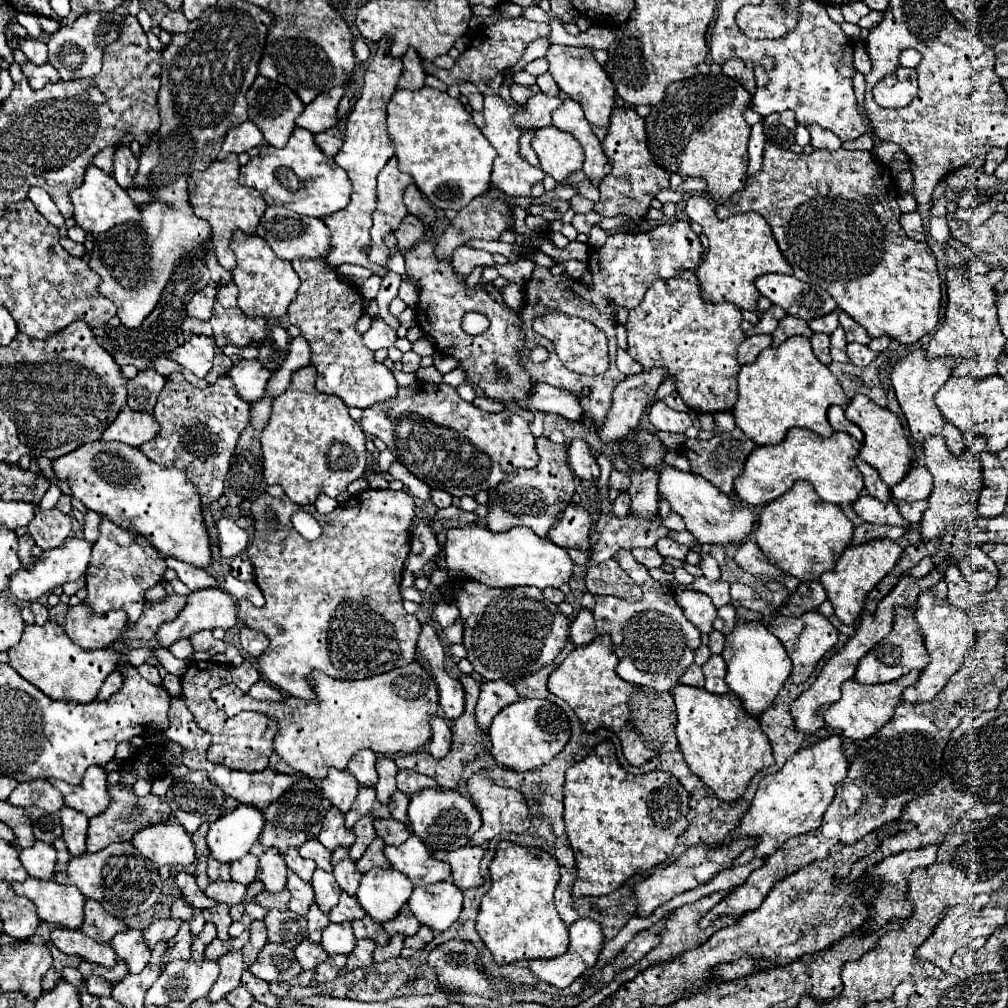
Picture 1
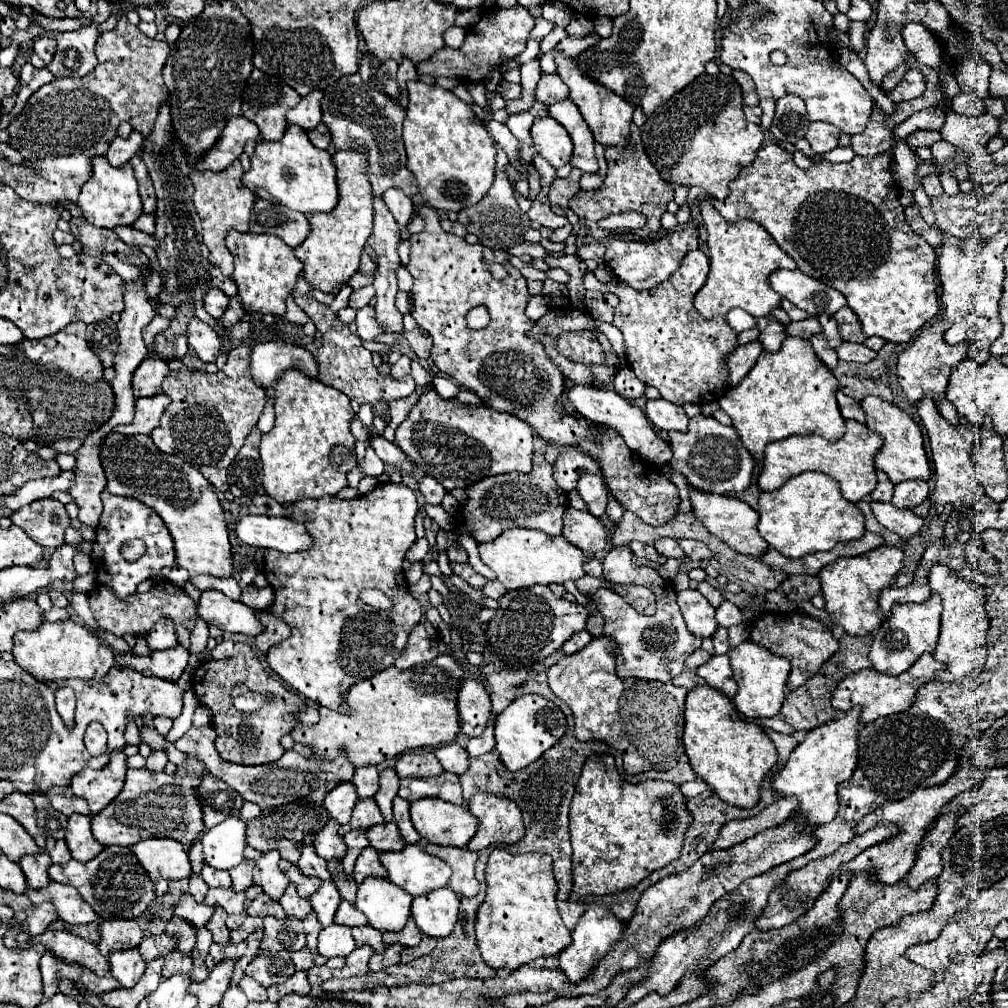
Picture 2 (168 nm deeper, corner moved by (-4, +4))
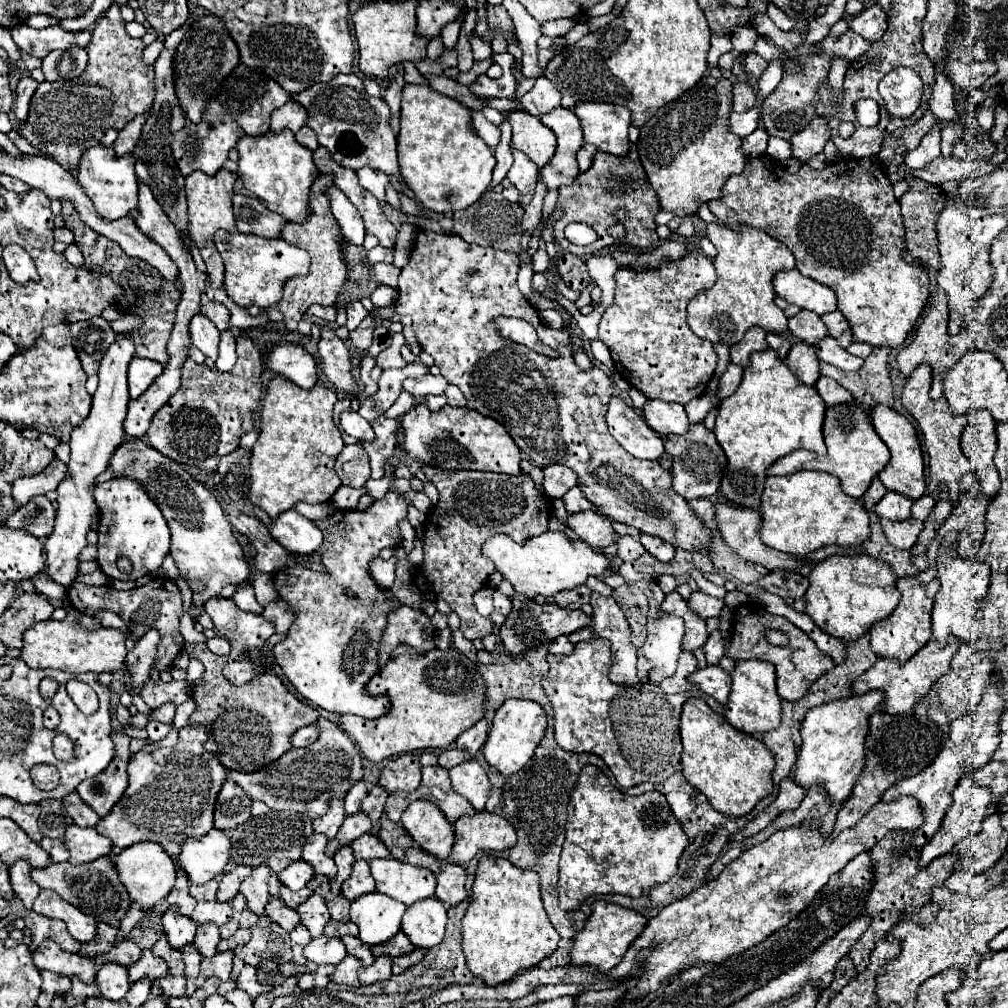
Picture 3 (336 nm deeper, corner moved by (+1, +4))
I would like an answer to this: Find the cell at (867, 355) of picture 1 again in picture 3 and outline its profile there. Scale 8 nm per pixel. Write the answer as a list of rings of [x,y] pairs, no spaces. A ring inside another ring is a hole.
[[[824,337],[818,345],[816,345],[816,353],[820,357],[820,361],[836,365],[844,371],[856,371],[858,367],[862,367],[864,359],[850,355],[844,347],[840,347],[840,343],[834,337]]]

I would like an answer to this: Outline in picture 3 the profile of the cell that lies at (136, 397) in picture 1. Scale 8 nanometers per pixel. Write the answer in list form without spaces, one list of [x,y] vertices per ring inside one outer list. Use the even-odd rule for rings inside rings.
[[[134,357],[128,367],[128,391],[132,399],[138,399],[160,375],[162,375],[162,365],[154,363],[150,359],[138,359]]]

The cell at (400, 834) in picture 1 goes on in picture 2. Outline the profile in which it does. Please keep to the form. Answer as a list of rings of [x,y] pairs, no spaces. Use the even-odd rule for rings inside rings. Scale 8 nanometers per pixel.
[[[381,823],[379,827],[371,827],[371,831],[367,831],[367,839],[369,839],[369,847],[373,847],[379,853],[399,851],[405,847],[403,839],[399,839],[399,831],[395,823]]]

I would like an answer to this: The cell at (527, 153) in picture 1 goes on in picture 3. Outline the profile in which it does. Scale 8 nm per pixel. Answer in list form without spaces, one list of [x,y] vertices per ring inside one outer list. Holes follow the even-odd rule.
[[[538,181],[532,201],[524,207],[524,221],[522,221],[524,231],[530,231],[530,233],[534,233],[534,231],[536,231],[536,227],[538,227],[538,223],[540,223],[540,217],[542,217],[542,203],[544,203],[546,193],[548,193],[546,183]]]

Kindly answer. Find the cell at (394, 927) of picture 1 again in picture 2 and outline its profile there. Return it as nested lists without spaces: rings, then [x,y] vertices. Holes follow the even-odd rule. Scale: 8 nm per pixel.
[[[409,919],[405,929],[399,931],[399,933],[383,933],[383,943],[385,945],[403,945],[403,947],[415,947],[419,941],[421,941],[421,931],[415,927],[415,921]]]

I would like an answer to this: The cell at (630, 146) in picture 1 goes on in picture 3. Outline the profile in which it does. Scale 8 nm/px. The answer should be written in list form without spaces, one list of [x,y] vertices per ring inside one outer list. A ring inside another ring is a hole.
[[[634,145],[630,147],[630,153],[626,157],[616,157],[616,155],[610,155],[610,153],[596,153],[594,161],[592,161],[592,167],[588,169],[588,173],[580,173],[574,179],[572,185],[560,187],[558,205],[564,207],[566,215],[560,221],[554,223],[554,235],[556,235],[556,243],[564,251],[568,251],[568,253],[574,253],[574,255],[582,255],[582,253],[592,255],[598,249],[608,247],[612,243],[612,237],[608,235],[608,229],[612,225],[616,225],[614,219],[612,219],[612,211],[618,209],[618,207],[624,207],[630,213],[630,223],[624,225],[626,235],[622,239],[626,245],[650,247],[650,245],[660,243],[660,237],[656,235],[656,223],[654,223],[654,217],[660,211],[658,195],[654,193],[654,189],[648,183],[646,171],[640,165],[640,159],[638,159],[638,153],[636,153]],[[568,223],[586,223],[586,225],[590,225],[596,231],[596,235],[598,235],[596,243],[592,243],[588,247],[572,245],[564,237],[564,229],[566,229]]]

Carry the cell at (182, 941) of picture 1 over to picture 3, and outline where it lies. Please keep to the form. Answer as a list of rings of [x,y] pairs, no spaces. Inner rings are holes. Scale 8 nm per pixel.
[[[168,973],[160,979],[154,979],[152,993],[154,995],[168,995],[168,997],[182,997],[186,993],[186,977]]]

